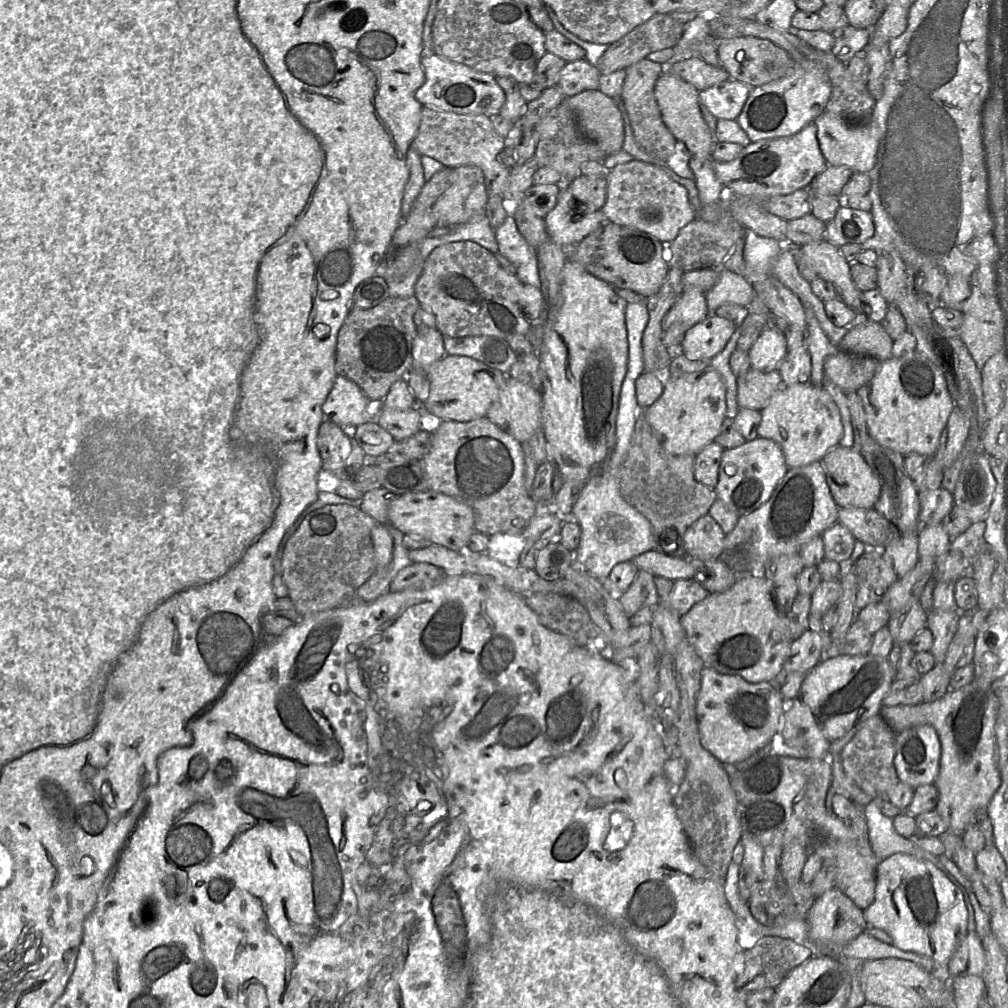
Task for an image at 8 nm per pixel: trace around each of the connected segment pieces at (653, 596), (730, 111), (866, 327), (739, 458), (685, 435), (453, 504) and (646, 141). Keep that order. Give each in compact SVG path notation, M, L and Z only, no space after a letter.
M645 570L638 571L635 580L619 599L619 604L628 617L643 607L653 608L659 602L655 576Z
M729 78L699 92L699 101L718 119L736 120L749 97L750 87Z
M857 315L854 326L842 338L839 349L850 354L868 356L878 361L891 358L893 340L882 323L873 322L865 315Z
M759 436L739 447L725 449L714 490L717 498L741 516L753 512L768 501L788 469L781 447L773 440Z
M711 366L681 377L664 378L664 390L660 398L644 410L644 417L660 439L663 448L673 455L697 455L705 446L715 442L722 423L727 417L726 388L720 374Z
M434 491L397 495L389 505L388 515L390 525L403 534L418 535L463 555L479 554L468 548L469 539L476 532L473 509L455 498Z
M647 58L628 66L619 101L628 115L637 144L647 154L666 162L674 151L677 139L665 125L655 98L654 87L661 73L662 65Z

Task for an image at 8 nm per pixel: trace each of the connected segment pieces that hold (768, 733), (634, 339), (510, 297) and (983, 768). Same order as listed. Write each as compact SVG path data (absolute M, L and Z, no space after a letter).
M703 667L696 701L700 738L703 747L720 763L744 761L777 739L784 710L785 701L774 684L767 681L750 683L741 676Z
M647 300L627 304L625 322L629 346L628 364L620 392L616 420L616 446L601 472L586 483L572 509L573 517L581 528L581 539L575 552L575 559L581 568L600 581L606 579L617 564L630 561L635 556L655 547L650 521L623 499L618 483L620 464L628 451L636 420L644 410L637 402L636 381L645 372L642 339L648 321Z
M459 241L436 247L424 260L421 274L415 283L414 296L426 312L435 317L436 328L443 336L493 336L507 341L507 338L516 334L526 336L532 325L524 318L519 303L523 285L517 275L506 271L490 251L474 242Z
M975 678L960 689L950 689L934 702L883 706L880 711L894 731L921 725L935 728L941 744L940 769L935 781L939 798L935 809L948 822L948 830L959 835L977 823L978 812L989 806L1001 785L995 734L1000 703L990 685L990 680Z

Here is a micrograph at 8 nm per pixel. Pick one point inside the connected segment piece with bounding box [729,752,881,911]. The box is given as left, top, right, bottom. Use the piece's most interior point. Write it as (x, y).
(781, 800)

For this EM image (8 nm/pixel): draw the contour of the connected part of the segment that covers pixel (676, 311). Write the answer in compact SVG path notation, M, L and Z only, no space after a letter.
M685 288L666 314L662 325L664 345L674 354L681 353L686 332L707 316L706 294L697 288Z

